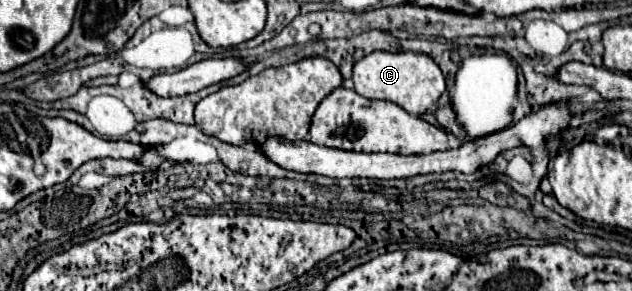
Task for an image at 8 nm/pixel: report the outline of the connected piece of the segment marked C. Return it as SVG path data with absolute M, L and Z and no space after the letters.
M373 51L367 57L359 59L353 67L353 81L355 91L367 99L385 99L401 105L405 111L413 115L423 115L431 109L441 93L445 91L445 79L439 65L425 53L411 53L411 51Z

